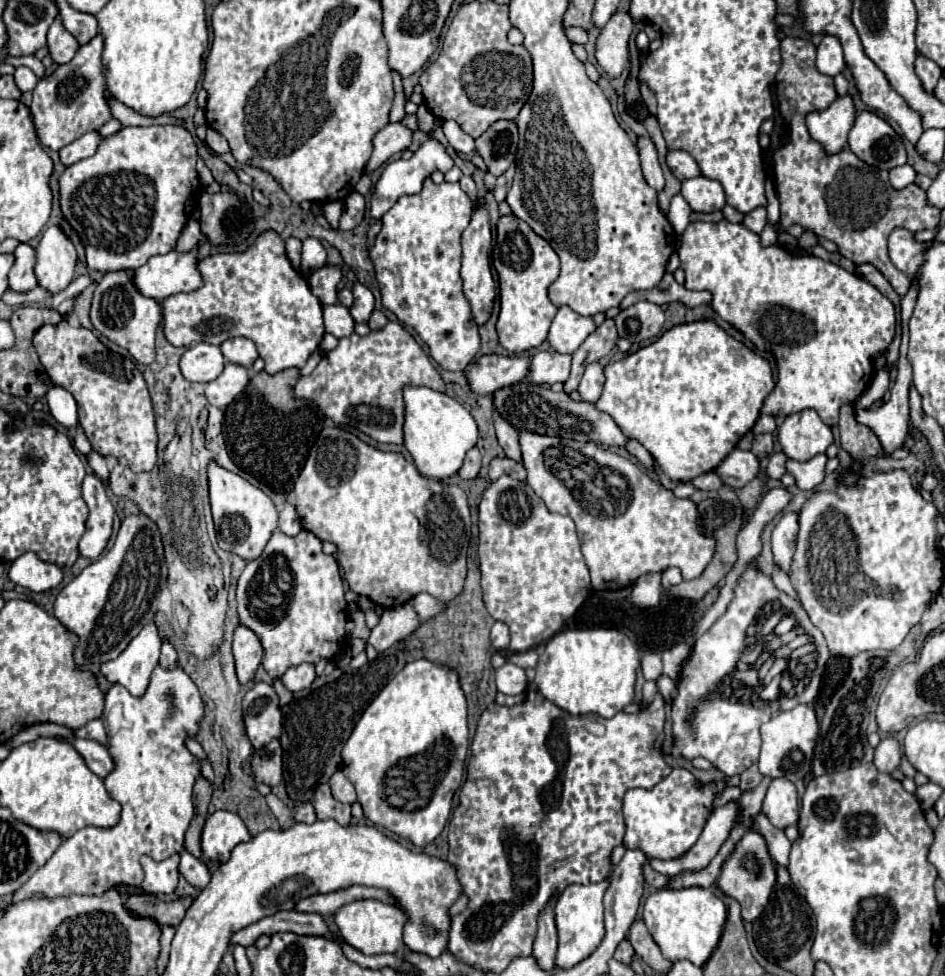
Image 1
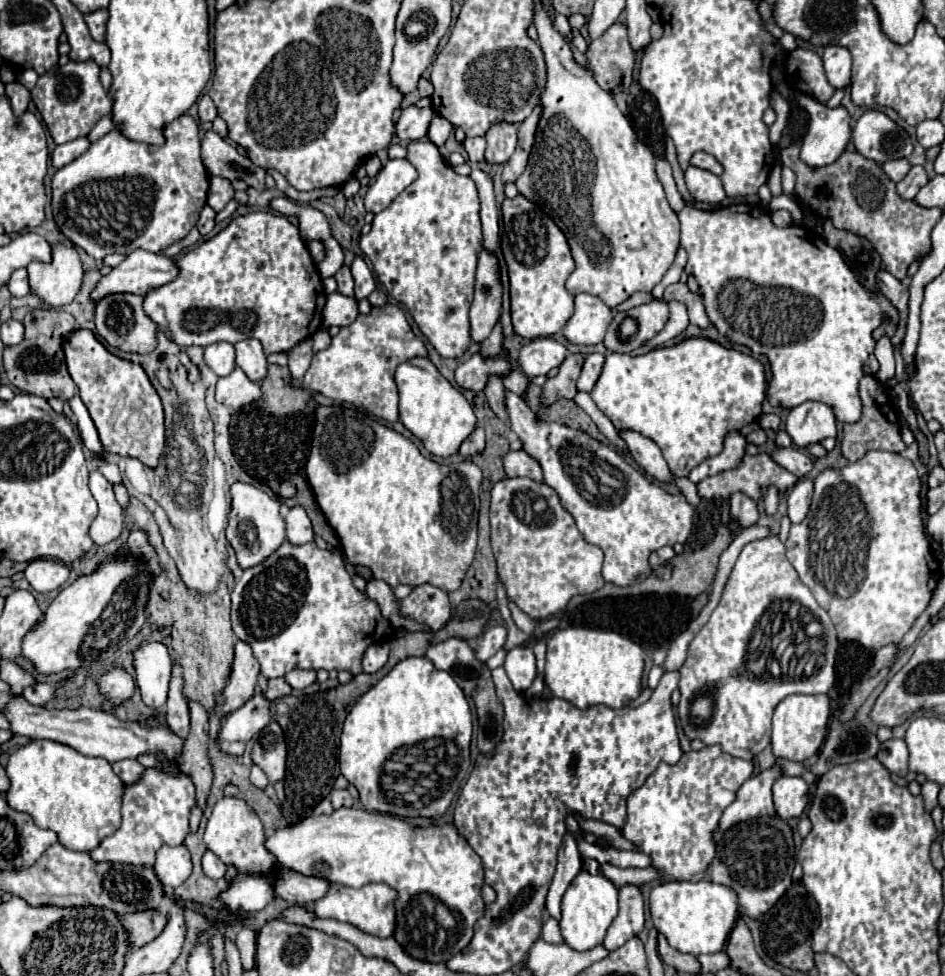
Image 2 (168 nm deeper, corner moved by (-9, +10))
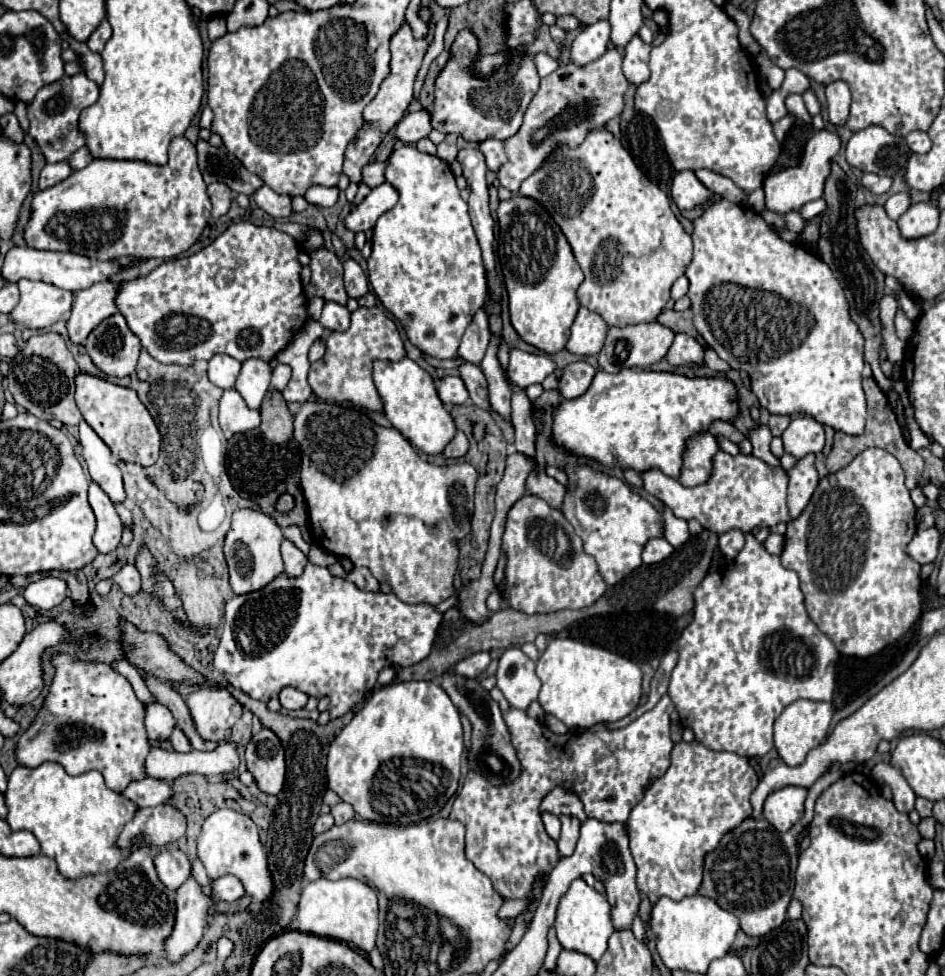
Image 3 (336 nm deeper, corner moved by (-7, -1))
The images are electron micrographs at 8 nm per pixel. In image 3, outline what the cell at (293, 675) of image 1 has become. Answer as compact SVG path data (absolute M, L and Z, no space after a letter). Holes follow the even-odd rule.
M286 687L280 693L280 703L286 709L302 709L308 701L308 695L304 695L302 691L296 691L294 687Z

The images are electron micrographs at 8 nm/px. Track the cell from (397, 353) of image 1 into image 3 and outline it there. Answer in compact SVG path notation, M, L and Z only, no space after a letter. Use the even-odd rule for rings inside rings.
M360 307L358 311L352 313L352 325L348 331L344 333L330 333L330 337L326 339L326 355L314 363L310 363L310 371L308 371L308 383L312 387L312 393L326 403L352 403L356 407L362 407L366 411L372 413L384 413L384 401L380 399L380 393L376 391L374 379L372 379L372 363L376 359L380 361L400 361L406 357L406 349L402 343L402 337L394 325L392 319L386 317L382 307Z

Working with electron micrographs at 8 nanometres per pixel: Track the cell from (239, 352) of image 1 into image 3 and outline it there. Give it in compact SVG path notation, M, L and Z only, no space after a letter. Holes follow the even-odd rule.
M246 359L242 363L240 375L234 389L244 397L250 409L260 409L260 403L270 387L270 367L262 359Z

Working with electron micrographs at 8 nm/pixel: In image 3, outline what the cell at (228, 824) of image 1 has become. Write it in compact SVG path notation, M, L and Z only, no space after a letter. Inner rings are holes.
M234 809L214 811L202 825L202 833L198 837L198 859L206 867L210 879L228 873L236 875L254 901L268 903L268 899L272 899L272 891L276 891L272 873L268 871L268 855L258 837L258 827L244 813L238 813Z

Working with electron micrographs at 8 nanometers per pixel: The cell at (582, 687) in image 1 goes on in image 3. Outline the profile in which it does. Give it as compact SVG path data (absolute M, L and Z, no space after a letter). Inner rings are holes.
M550 639L536 663L536 675L542 681L538 695L542 709L558 717L572 731L584 731L600 721L612 723L626 717L636 709L642 695L642 671L634 661L574 639Z

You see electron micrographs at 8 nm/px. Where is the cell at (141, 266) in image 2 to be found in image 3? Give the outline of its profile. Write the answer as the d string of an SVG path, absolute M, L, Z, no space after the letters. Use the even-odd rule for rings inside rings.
M118 281L94 283L92 287L78 291L68 317L68 333L74 343L84 343L102 319L116 313L116 291L120 291Z

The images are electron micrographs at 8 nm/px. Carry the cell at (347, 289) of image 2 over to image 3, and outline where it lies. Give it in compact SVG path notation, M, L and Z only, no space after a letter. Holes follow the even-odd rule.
M318 249L314 253L310 253L312 263L312 281L310 285L306 285L306 297L322 297L326 301L336 301L340 305L346 305L348 295L344 291L344 283L342 283L342 263L338 261L338 257L334 253L330 253L328 249Z

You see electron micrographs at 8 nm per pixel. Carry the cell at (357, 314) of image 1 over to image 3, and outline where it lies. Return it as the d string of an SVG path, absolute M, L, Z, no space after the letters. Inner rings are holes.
M354 259L344 263L344 287L352 299L360 299L368 293L368 277Z

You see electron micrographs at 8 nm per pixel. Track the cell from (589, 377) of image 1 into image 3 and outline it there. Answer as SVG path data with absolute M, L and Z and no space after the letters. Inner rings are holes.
M586 361L570 363L568 367L564 367L564 375L560 377L562 397L578 399L580 395L584 395L584 391L588 391L588 387L590 387L594 375L596 375L596 369L592 365L588 365Z

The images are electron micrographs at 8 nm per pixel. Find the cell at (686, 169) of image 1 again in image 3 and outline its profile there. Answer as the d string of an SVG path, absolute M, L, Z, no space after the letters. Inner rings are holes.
M698 169L696 177L716 195L724 195L724 199L732 201L732 203L744 203L746 201L746 193L742 189L738 189L728 177L718 175L714 171L708 169Z

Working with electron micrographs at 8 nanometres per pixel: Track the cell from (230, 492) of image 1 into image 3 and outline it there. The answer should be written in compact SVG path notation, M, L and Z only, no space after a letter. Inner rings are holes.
M238 509L232 515L230 531L226 533L224 543L224 555L230 567L230 585L236 595L256 591L264 585L268 585L274 577L278 577L284 571L282 555L280 555L280 543L282 543L282 529L278 523L262 513L260 509Z

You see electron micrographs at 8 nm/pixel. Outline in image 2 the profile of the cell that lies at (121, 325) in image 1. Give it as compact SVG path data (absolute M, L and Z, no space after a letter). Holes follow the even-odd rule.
M118 294L100 300L96 304L94 324L96 324L96 334L104 338L104 342L112 348L118 348L122 352L136 352L136 354L148 354L154 350L158 330L154 328L154 322L142 312L142 296Z

